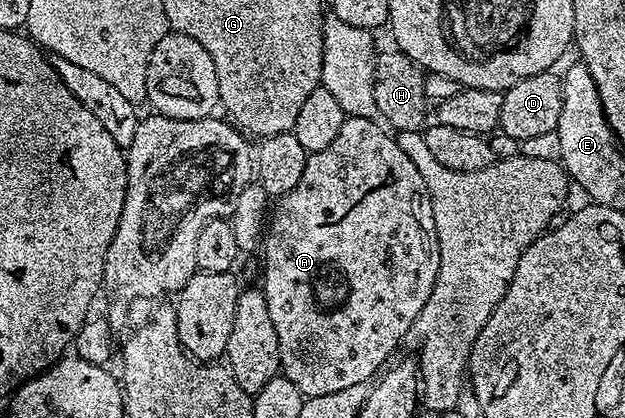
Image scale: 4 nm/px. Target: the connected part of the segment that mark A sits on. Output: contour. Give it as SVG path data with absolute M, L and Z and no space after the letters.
M351 115L346 118L344 125L340 125L340 133L336 133L332 145L307 154L304 173L300 181L296 181L296 189L281 196L275 203L278 204L275 207L273 204L268 228L264 233L266 268L262 271L260 289L266 295L268 313L272 316L272 326L276 328L282 362L281 374L292 381L292 385L296 385L296 389L300 389L306 399L340 393L340 389L349 389L351 385L369 384L387 366L386 358L397 349L398 342L409 336L412 321L420 317L420 309L424 309L428 297L432 297L432 285L436 285L436 273L440 273L436 217L432 217L432 201L424 185L424 177L420 177L420 169L412 165L408 153L400 149L397 138L381 122Z

